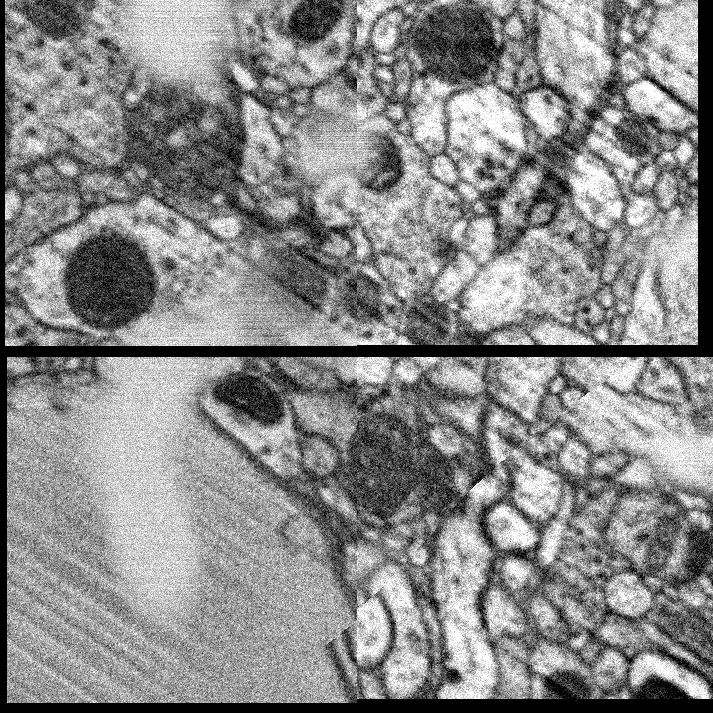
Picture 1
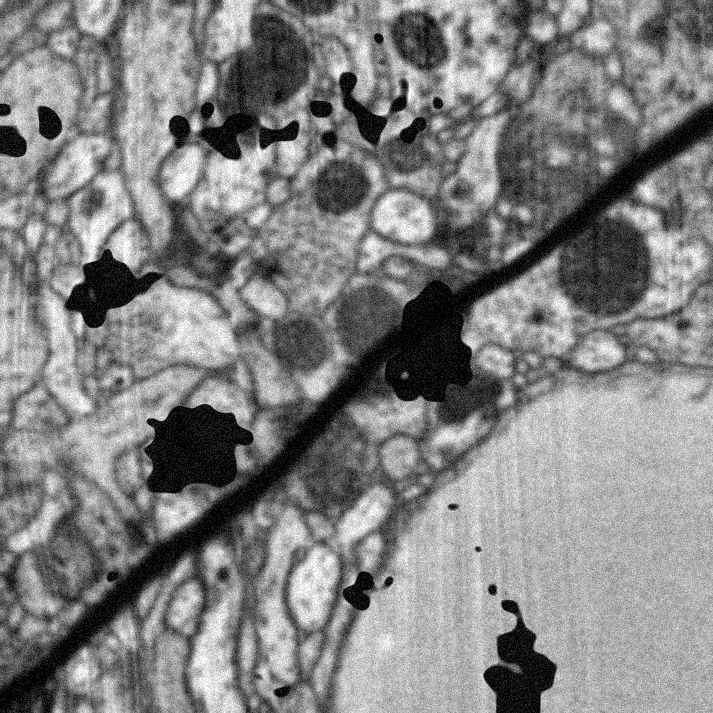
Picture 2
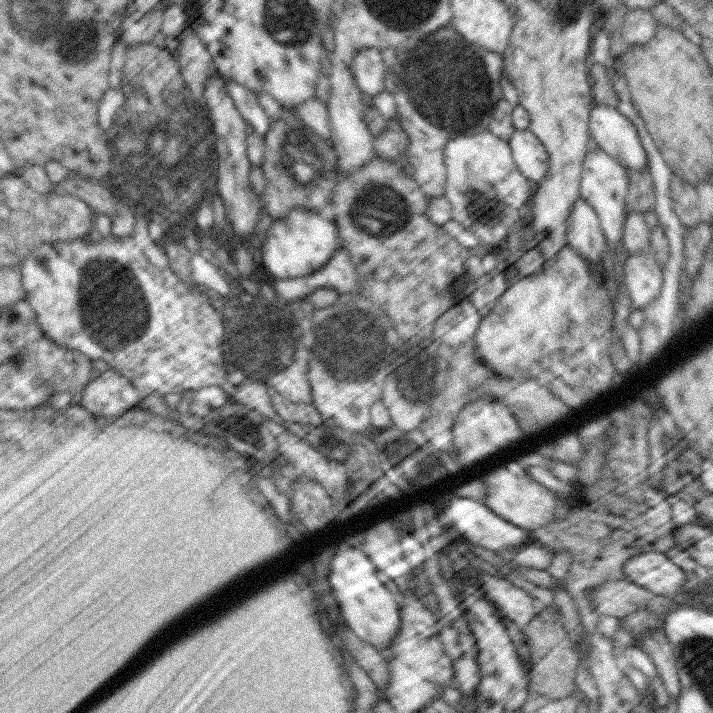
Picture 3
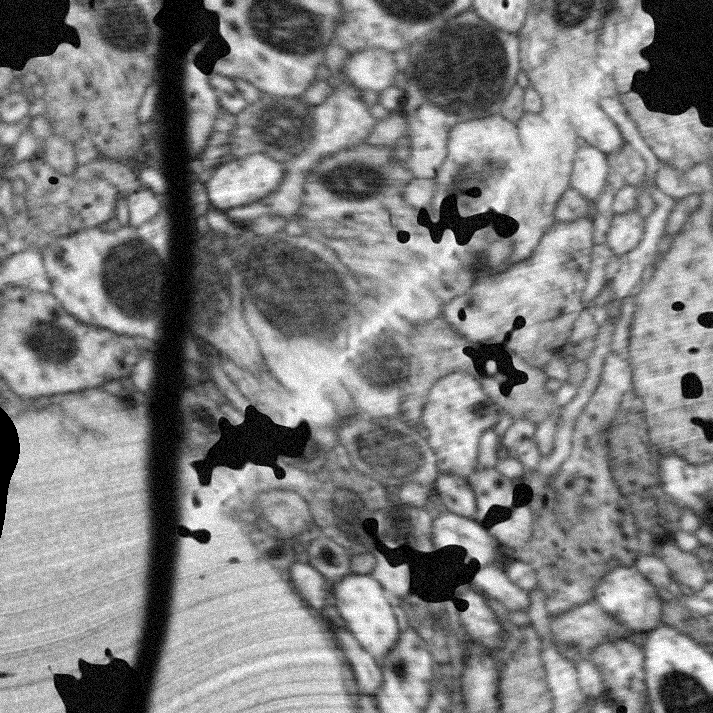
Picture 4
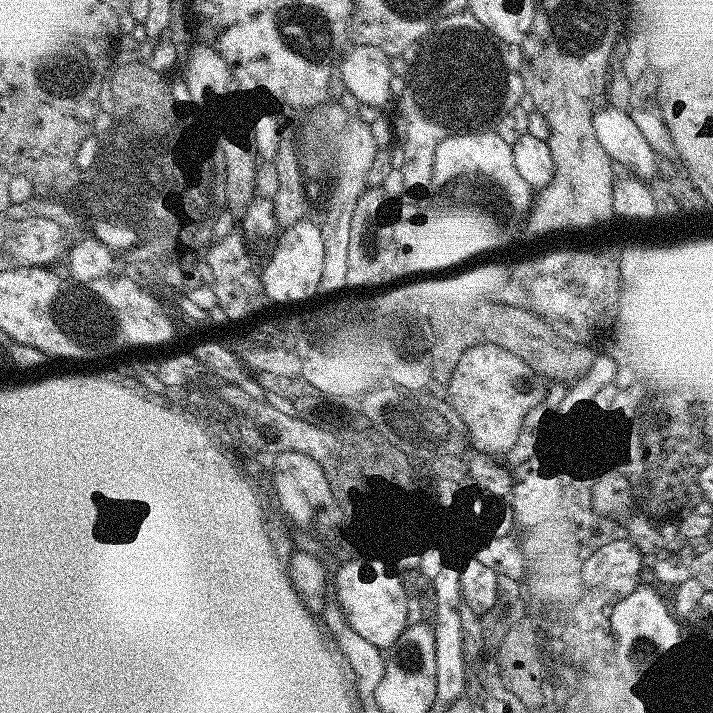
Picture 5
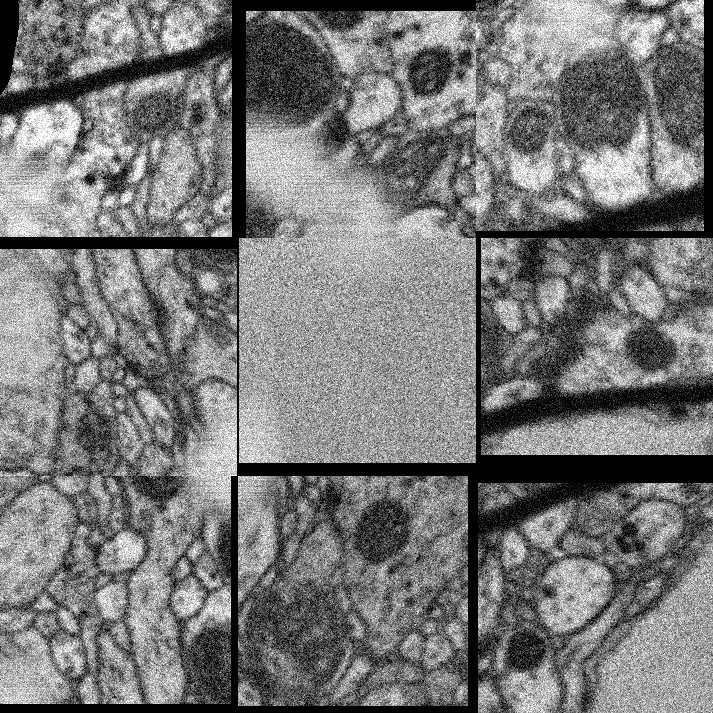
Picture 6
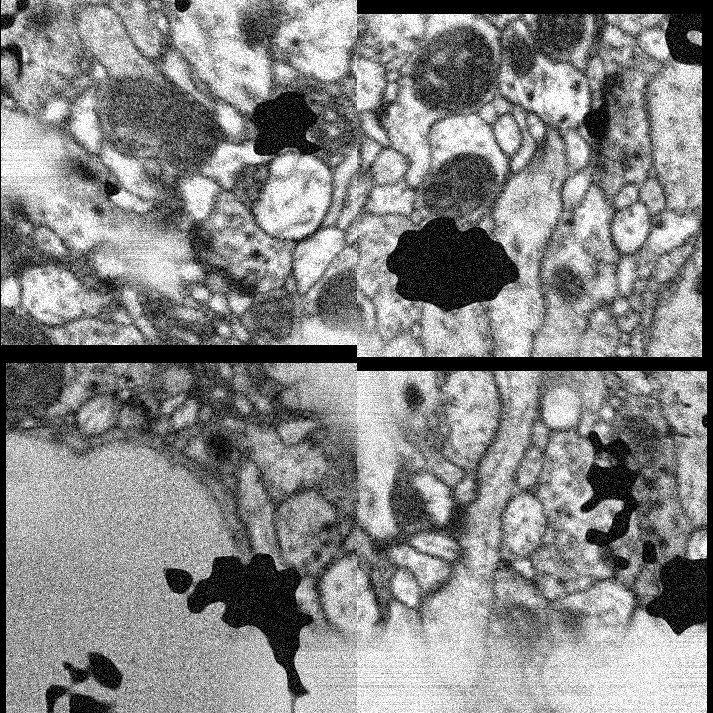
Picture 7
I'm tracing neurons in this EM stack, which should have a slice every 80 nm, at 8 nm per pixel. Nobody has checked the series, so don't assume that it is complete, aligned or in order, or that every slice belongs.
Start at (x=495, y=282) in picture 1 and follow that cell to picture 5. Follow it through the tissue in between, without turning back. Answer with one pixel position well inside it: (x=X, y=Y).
(x=565, y=272)

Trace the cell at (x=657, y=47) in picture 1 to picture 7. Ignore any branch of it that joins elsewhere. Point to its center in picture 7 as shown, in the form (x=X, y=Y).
(x=689, y=134)

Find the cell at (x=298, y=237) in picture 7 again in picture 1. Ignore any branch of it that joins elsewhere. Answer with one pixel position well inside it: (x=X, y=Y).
(x=342, y=201)

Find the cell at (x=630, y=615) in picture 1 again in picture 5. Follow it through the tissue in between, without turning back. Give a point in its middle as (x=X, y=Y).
(x=612, y=571)

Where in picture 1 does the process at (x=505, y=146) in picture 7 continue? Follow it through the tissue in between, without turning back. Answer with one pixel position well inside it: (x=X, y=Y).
(x=546, y=111)

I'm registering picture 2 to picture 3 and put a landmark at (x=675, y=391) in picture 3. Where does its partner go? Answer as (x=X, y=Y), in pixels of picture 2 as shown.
(x=1, y=407)

